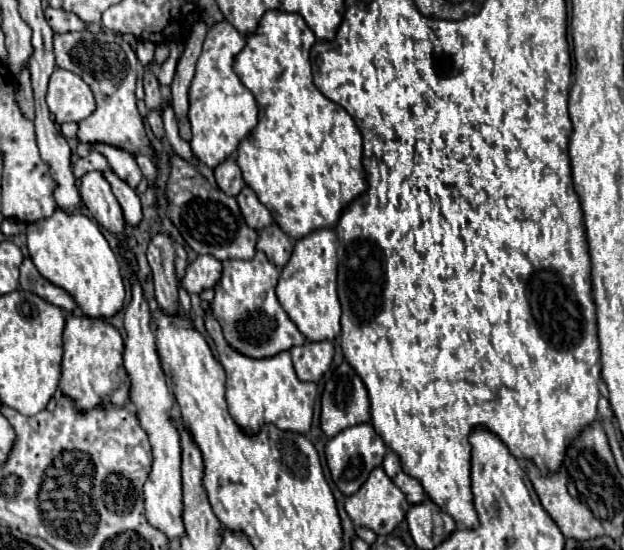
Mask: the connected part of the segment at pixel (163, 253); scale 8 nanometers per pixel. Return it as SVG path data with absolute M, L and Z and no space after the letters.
M157 233L147 247L147 261L153 271L153 285L155 285L155 299L161 309L167 313L179 311L179 297L177 297L177 279L175 279L175 249L171 239L165 233Z

